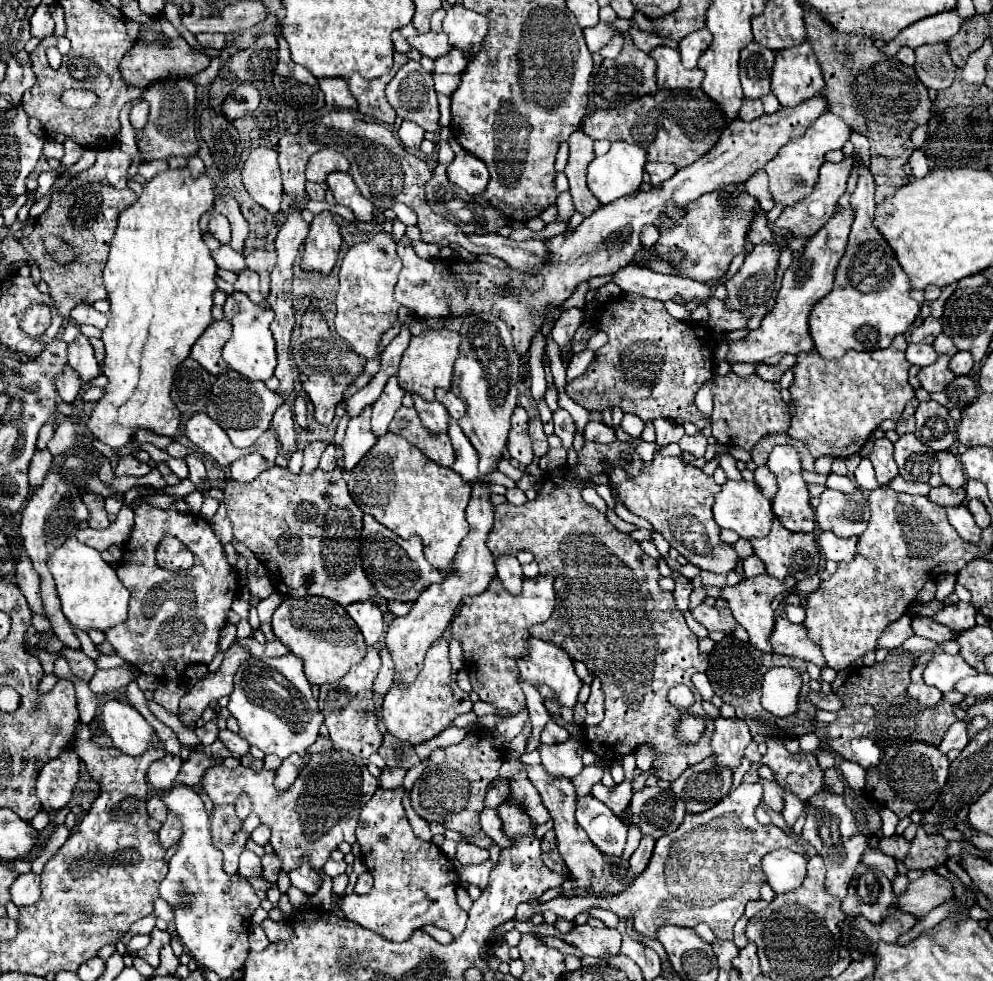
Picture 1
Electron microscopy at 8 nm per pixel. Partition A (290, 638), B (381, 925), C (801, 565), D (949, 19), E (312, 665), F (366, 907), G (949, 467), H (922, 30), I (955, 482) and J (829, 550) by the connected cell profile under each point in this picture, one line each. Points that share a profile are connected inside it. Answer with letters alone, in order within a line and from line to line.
A E
B F
C
D H
G I
J

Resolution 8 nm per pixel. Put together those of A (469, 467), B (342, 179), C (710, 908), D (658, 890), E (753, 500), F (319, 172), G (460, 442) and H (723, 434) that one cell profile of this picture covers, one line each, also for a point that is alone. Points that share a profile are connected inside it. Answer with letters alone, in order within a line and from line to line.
A G
B
C D
E
F
H

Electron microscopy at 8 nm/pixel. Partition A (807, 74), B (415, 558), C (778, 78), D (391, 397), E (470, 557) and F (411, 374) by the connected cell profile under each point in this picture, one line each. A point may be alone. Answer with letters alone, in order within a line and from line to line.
A C
B
D
E
F

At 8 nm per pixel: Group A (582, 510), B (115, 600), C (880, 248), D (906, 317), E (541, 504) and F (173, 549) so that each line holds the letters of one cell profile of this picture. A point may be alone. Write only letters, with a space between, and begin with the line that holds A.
A E
B
C D
F

